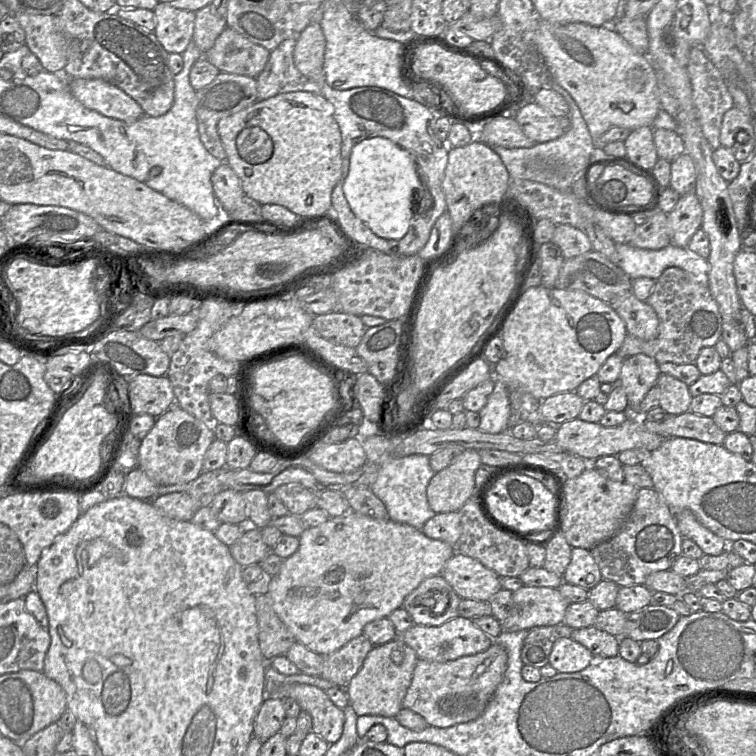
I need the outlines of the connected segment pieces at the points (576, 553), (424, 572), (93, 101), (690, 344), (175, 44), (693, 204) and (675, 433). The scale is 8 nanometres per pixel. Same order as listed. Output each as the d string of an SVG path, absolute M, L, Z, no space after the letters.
M578 547L572 548L570 563L562 577L563 581L583 587L587 591L603 579L590 550Z
M351 511L330 517L316 527L307 527L299 536L299 543L297 551L283 560L279 573L272 577L267 595L296 642L322 657L362 635L368 623L388 618L401 608L405 598L422 581L441 575L445 563L456 553L455 547L429 538L410 525L391 519L377 520Z
M70 79L69 89L84 107L103 116L127 123L147 116L133 98L102 79Z
M669 267L656 280L652 293L646 300L659 318L659 334L649 341L627 334L616 354L621 358L645 354L662 363L693 364L705 347L715 347L722 338L722 316L709 286L703 286L686 271Z
M158 2L153 12L156 19L153 32L160 44L168 53L182 55L193 37L195 12L161 2Z
M694 191L681 195L677 204L667 214L671 244L687 247L693 234L701 228L703 211Z
M691 411L667 416L661 421L643 421L643 426L647 431L664 438L680 437L720 445L723 445L727 436L712 417L700 416Z

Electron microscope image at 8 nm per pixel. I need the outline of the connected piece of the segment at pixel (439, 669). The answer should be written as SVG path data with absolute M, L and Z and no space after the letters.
M496 642L485 651L446 662L418 659L402 708L422 716L428 726L447 728L478 718L493 697L507 669L506 650Z

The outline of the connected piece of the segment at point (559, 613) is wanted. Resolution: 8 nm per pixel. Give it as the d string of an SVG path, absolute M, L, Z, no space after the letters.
M522 586L512 593L510 615L501 622L501 631L515 632L538 626L563 623L569 602L557 588Z

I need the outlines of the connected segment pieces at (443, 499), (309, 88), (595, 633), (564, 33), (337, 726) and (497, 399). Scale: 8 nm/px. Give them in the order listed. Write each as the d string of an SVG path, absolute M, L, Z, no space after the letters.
M465 449L443 470L434 474L427 486L427 500L436 513L459 511L475 492L475 473L482 465L478 450Z
M286 39L270 52L265 68L256 78L258 100L296 91L321 94L321 87L295 66L293 54L296 39Z
M594 626L573 629L570 638L585 646L593 655L602 657L619 655L619 637L599 630Z
M539 19L539 26L533 34L533 42L543 56L551 73L552 79L558 82L563 88L565 88L577 103L580 112L587 124L589 132L594 139L598 139L612 127L622 127L629 130L634 130L642 126L651 127L654 119L661 109L660 101L658 99L657 74L655 65L647 54L638 53L623 37L621 37L612 28L612 23L610 25L595 27L584 23L554 24Z
M290 684L270 693L268 698L293 699L312 719L311 731L328 744L339 740L344 727L344 712L335 706L326 693L307 684Z
M494 378L494 389L487 403L479 411L480 423L478 430L497 434L509 431L510 402L508 389L499 378Z

